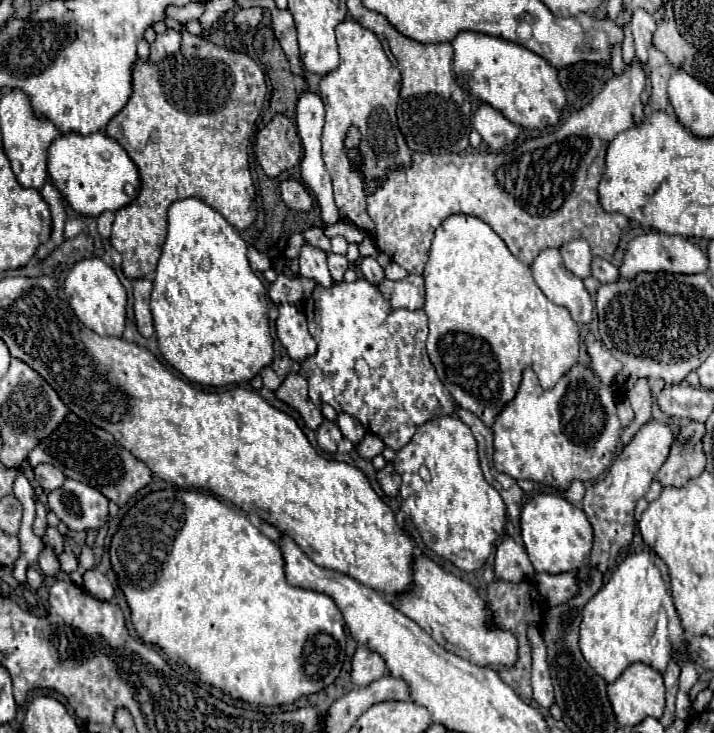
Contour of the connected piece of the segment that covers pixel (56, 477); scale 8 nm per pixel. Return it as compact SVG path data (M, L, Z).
M48 463L38 465L38 467L34 469L34 479L44 487L44 491L58 489L58 487L66 481L64 473L60 473L60 469L56 469L54 465L48 465Z

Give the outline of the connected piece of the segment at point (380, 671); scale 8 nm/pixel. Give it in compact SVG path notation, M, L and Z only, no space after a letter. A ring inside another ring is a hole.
M358 647L352 657L352 683L366 687L388 673L386 661L368 647Z

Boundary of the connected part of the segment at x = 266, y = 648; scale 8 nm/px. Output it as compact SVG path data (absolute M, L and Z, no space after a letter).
M164 489L164 491L156 491L156 493L146 495L124 515L124 519L122 519L122 523L110 543L110 561L112 561L114 571L118 573L120 589L124 591L124 595L128 599L134 629L138 631L142 641L158 645L166 655L178 655L184 663L171 665L177 673L200 687L216 687L216 693L220 697L224 691L224 702L229 705L241 708L241 702L248 706L294 703L300 697L306 697L310 693L316 693L316 691L328 687L338 677L338 673L342 669L346 635L344 635L344 619L342 619L342 613L336 607L336 603L324 593L316 593L310 589L300 589L300 587L288 585L280 547L274 541L270 541L261 531L258 531L246 515L242 515L236 509L232 509L230 505L218 501L214 495L200 493L200 491L188 491L188 489Z

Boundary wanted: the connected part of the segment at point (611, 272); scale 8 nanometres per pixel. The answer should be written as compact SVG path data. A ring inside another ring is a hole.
M602 257L592 259L592 277L596 277L600 283L612 283L618 281L618 269Z

